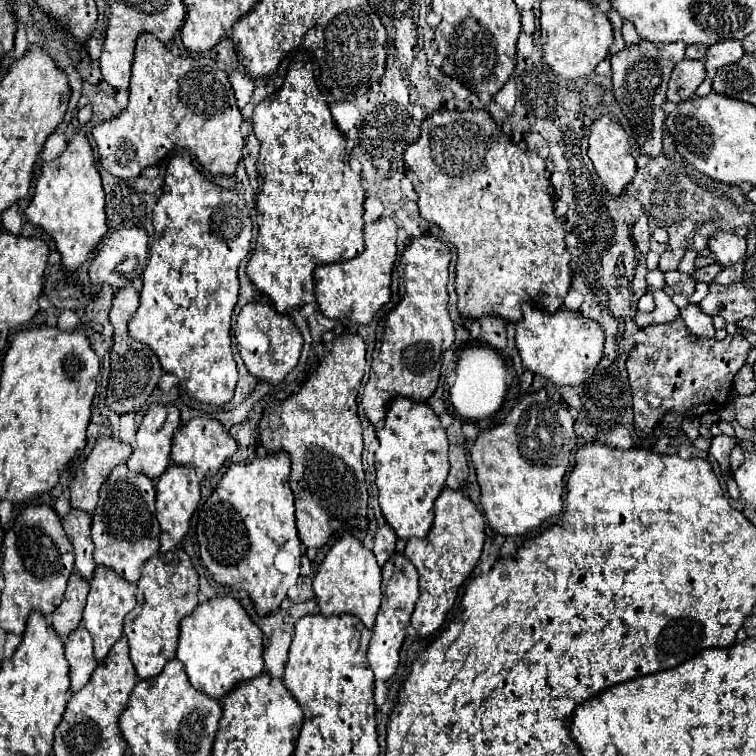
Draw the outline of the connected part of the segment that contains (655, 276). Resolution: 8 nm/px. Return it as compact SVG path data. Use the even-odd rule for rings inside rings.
M658 269L648 271L646 275L646 282L651 290L660 289L664 287L664 276L663 273Z

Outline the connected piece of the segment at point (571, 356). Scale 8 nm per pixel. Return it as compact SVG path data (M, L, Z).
M530 301L523 302L521 308L523 319L515 323L515 343L523 367L551 379L555 385L581 385L603 357L605 333L599 323L569 309L559 309L553 315L531 307Z

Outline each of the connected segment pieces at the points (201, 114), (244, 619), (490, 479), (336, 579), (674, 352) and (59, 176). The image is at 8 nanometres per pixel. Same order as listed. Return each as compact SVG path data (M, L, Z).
M141 33L135 45L133 75L127 107L111 121L93 127L103 169L121 179L135 179L149 165L157 165L173 149L187 149L205 171L233 175L245 139L227 73L205 55L177 57L155 35Z
M211 597L205 603L199 603L191 615L181 621L181 635L179 635L179 649L177 659L185 665L185 673L191 685L199 691L221 701L237 683L247 681L251 677L259 677L263 673L263 633L251 621L243 605L233 597Z
M547 389L525 393L519 403L507 413L505 421L479 433L471 447L471 461L477 471L481 487L481 505L485 509L487 523L501 535L525 535L537 529L545 519L561 515L563 507L563 477L569 467L571 451L577 445L573 431L573 417L563 401L553 401Z
M343 535L333 543L323 563L319 565L313 577L313 591L321 615L329 617L339 613L353 613L365 623L365 627L371 629L375 625L375 615L381 603L381 567L377 565L371 549L363 547L363 543L353 535Z
M681 317L663 325L645 327L647 343L639 343L627 359L629 383L633 393L635 433L645 439L653 435L659 415L677 411L681 415L697 415L719 411L728 403L733 377L745 365L751 349L743 337L727 335L723 341L693 335Z
M79 131L67 143L67 149L53 161L41 167L41 175L35 185L35 195L25 209L27 219L41 227L53 237L61 253L61 261L69 271L87 261L89 253L107 233L105 225L105 193L101 185L101 175L95 167L95 157L87 137Z

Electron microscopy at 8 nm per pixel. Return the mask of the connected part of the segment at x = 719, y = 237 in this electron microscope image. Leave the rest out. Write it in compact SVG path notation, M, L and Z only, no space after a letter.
M717 231L713 237L707 239L707 247L711 253L717 255L717 261L725 267L735 265L747 251L745 239L729 231Z

